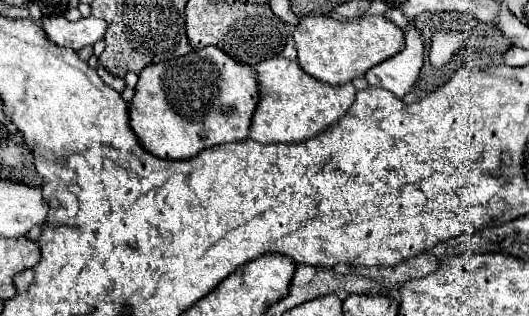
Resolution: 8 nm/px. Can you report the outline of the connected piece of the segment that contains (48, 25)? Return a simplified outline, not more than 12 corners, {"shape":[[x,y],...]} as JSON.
{"shape":[[93,16],[69,22],[43,18],[53,44],[77,52],[105,36],[105,22]]}

